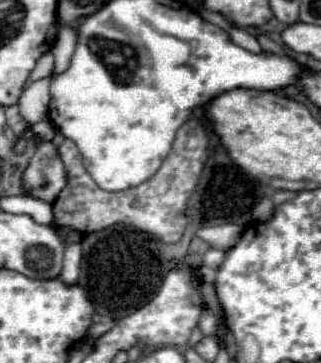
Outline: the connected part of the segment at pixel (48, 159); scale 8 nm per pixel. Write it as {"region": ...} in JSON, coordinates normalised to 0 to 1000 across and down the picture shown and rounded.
{"region":[[[134,331],[103,347],[103,364],[134,386],[134,397],[109,413],[90,457],[72,468],[72,529],[78,540],[165,556],[202,512],[202,463],[178,430],[178,408],[159,397],[178,353],[153,331]]]}

